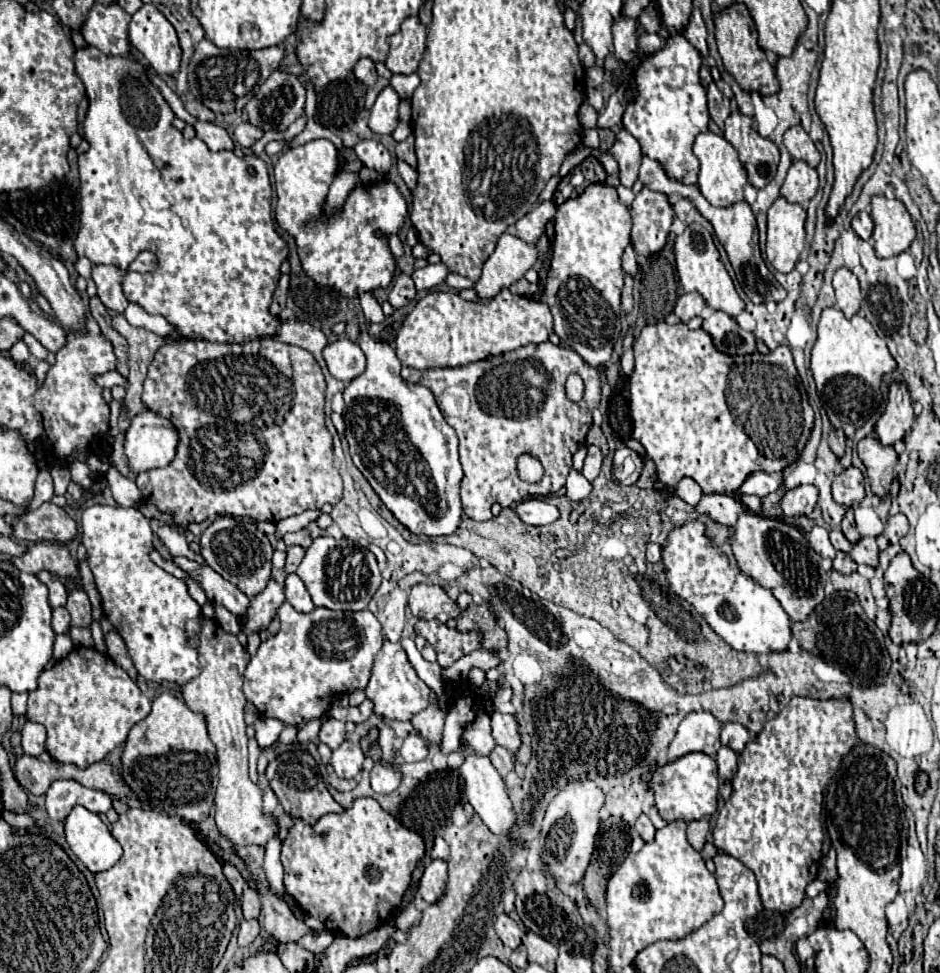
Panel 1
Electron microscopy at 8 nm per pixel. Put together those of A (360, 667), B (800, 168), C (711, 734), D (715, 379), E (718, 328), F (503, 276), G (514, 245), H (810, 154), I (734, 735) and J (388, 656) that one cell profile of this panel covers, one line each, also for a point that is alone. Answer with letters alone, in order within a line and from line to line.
A
B
C
D
E
F G
H
I
J

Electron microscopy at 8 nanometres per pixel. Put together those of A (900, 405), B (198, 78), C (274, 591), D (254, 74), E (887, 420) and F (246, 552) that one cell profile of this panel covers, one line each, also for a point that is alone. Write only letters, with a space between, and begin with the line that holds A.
A E
B D
C
F

